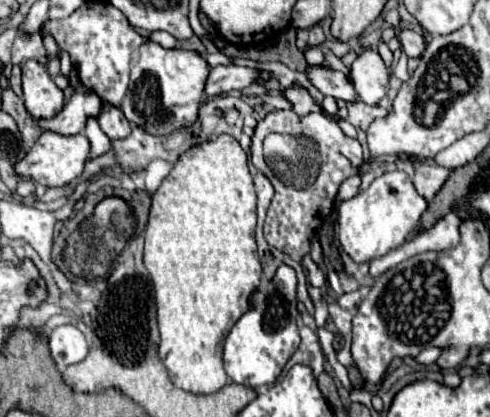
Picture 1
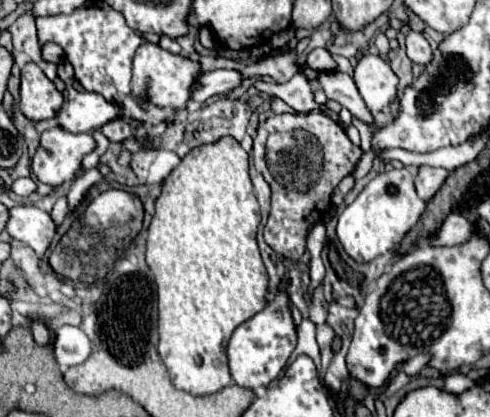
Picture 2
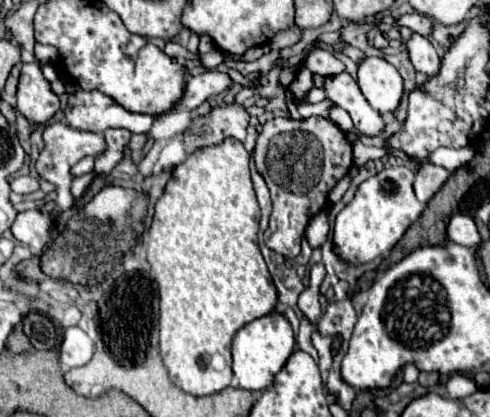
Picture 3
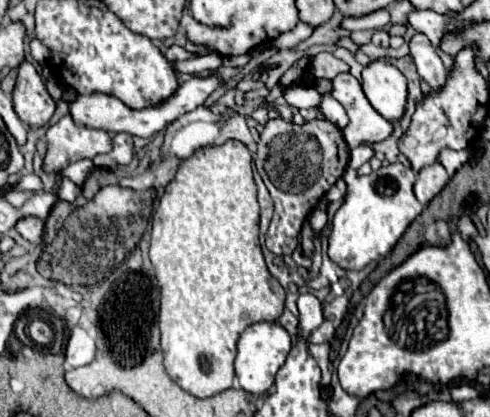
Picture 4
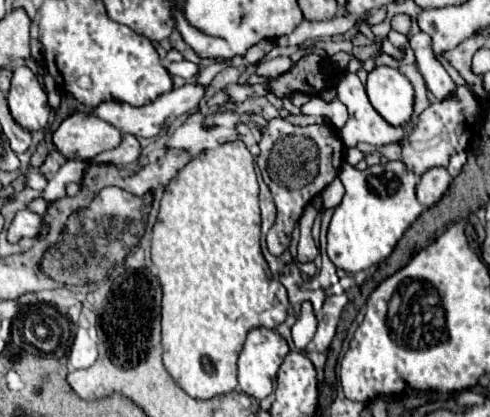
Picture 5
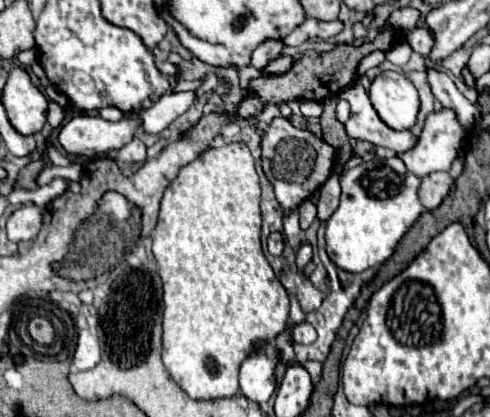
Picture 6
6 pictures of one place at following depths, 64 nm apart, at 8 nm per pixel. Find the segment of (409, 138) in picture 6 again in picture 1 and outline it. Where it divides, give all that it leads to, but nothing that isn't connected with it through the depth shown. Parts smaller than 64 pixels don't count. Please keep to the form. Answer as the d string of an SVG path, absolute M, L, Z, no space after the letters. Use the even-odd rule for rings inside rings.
M308 66L306 76L324 96L334 96L336 100L346 100L346 102L356 98L350 78L342 72L336 72L326 66Z

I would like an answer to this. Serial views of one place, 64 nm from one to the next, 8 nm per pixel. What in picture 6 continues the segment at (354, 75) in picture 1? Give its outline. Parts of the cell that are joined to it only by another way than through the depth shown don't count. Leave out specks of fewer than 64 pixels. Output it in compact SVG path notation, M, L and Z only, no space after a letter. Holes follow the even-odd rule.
M382 72L370 84L370 102L378 116L394 130L408 130L420 108L418 90L400 72Z

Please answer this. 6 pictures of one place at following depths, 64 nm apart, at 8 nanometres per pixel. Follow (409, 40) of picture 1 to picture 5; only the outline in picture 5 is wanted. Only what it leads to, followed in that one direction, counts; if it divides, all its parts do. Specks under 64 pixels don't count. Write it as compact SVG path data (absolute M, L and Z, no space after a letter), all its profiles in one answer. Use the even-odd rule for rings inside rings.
M418 32L410 38L410 48L414 50L416 56L416 64L420 74L426 80L426 86L430 88L430 92L436 96L436 100L444 100L444 96L448 96L454 88L452 78L448 76L448 72L442 68L440 60L436 58L434 50L432 50L432 40L428 34Z

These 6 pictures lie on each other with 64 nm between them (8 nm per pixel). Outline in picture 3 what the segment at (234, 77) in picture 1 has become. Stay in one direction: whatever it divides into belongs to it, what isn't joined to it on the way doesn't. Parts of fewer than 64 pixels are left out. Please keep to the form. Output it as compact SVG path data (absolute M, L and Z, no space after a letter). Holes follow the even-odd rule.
M206 70L204 74L192 76L186 82L184 98L180 100L178 108L198 108L210 96L218 96L232 86L232 78L218 70Z

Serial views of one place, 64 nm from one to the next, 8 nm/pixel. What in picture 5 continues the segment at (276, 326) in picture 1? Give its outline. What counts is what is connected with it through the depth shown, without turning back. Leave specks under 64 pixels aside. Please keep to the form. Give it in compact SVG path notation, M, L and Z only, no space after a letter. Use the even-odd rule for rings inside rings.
M268 328L248 332L244 348L238 356L238 386L244 394L256 400L272 392L276 372L288 354L288 342Z

